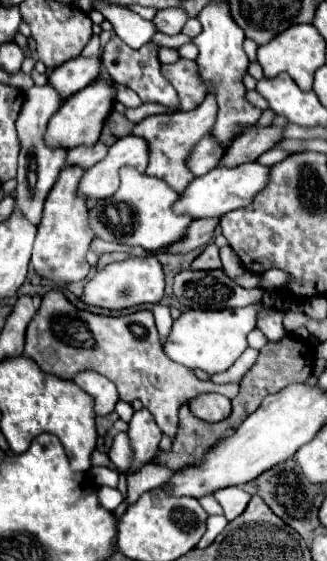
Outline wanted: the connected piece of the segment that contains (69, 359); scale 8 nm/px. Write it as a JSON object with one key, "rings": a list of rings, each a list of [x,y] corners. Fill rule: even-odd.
{"rings":[[[52,290],[42,298],[38,314],[30,320],[26,330],[26,356],[30,356],[42,370],[60,378],[72,376],[84,368],[94,368],[112,380],[118,388],[120,400],[140,400],[156,418],[162,432],[174,440],[178,432],[178,410],[190,398],[202,392],[220,392],[228,398],[238,394],[238,384],[202,382],[190,368],[172,364],[162,352],[154,316],[150,310],[138,310],[126,316],[104,316],[76,308],[62,292]]]}

